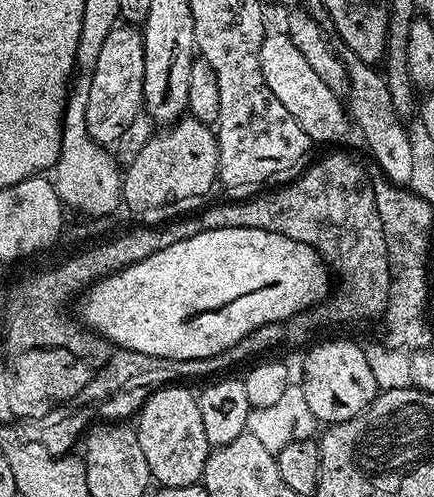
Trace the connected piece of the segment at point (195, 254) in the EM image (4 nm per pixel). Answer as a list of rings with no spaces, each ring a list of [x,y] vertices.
[[[255,227],[201,229],[183,242],[170,240],[165,243],[163,251],[155,251],[155,255],[139,263],[133,263],[131,267],[123,267],[123,271],[112,273],[110,277],[105,277],[101,281],[94,281],[88,289],[84,290],[80,298],[80,301],[82,300],[80,320],[86,330],[92,331],[98,337],[104,337],[117,349],[139,351],[143,355],[155,355],[159,359],[203,360],[205,357],[219,356],[221,352],[235,346],[235,343],[239,343],[239,339],[243,339],[259,327],[276,321],[288,322],[289,318],[294,317],[296,313],[302,313],[303,310],[310,309],[312,305],[320,305],[331,293],[329,275],[331,276],[331,269],[326,265],[324,258],[320,257],[305,241],[297,241],[295,238],[287,239],[287,235],[279,235],[275,231],[263,231]]]

